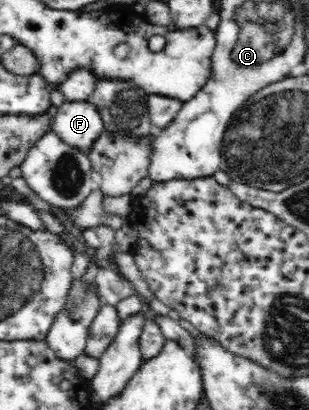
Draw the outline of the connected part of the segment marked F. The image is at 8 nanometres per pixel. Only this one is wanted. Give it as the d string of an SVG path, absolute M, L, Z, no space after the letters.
M65 101L53 109L52 120L50 129L63 142L86 154L100 133L104 132L98 108L90 101Z

